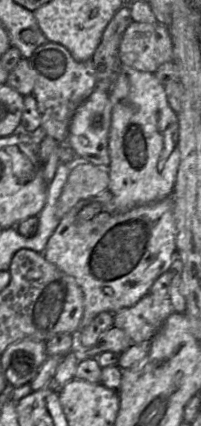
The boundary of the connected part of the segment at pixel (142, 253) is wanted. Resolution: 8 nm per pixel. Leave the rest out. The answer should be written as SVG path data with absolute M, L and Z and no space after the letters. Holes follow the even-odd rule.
M105 190L99 195L80 200L65 214L49 238L43 252L45 259L61 271L75 278L84 294L84 312L78 329L73 333L78 341L79 333L87 327L101 312L112 314L131 307L149 294L156 279L167 272L176 252L176 227L174 219L174 202L172 196L165 199L134 207L125 212L115 210L113 195ZM100 203L101 212L87 221L78 220L78 212L86 205Z

